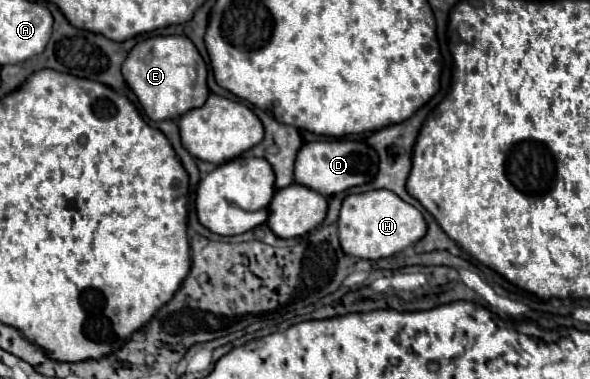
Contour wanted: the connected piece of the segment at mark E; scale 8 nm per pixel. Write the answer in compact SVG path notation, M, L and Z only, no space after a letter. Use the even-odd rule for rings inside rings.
M157 35L139 41L125 59L121 73L153 121L179 119L187 111L203 107L209 97L207 65L195 45L183 35Z

